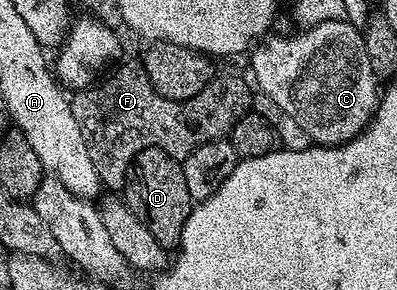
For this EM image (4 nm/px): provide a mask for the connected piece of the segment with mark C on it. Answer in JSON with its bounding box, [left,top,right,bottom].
[252,18,379,146]

